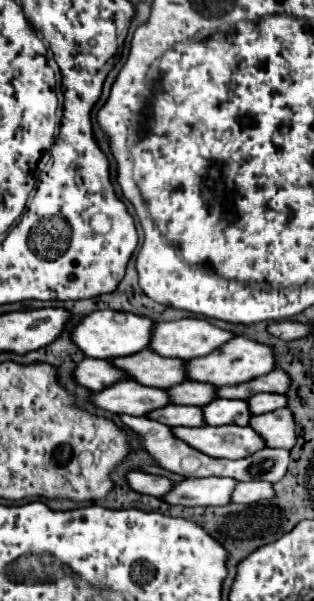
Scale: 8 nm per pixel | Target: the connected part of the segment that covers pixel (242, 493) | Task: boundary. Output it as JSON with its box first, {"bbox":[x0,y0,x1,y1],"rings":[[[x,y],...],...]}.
{"bbox":[232,480,272,504],"rings":[[[264,480],[240,482],[232,494],[232,502],[242,502],[242,504],[252,504],[268,498],[272,498],[272,484]]]}

